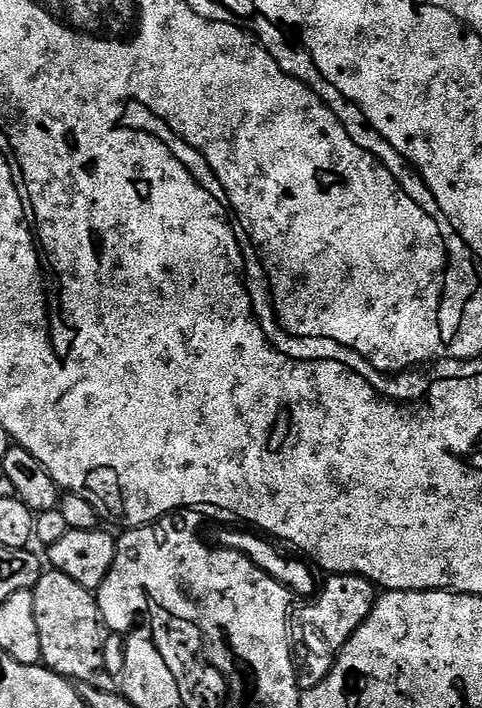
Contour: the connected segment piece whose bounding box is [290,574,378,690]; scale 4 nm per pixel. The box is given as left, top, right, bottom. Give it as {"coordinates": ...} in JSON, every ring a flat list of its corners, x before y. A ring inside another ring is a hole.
{"coordinates":[[332,574,327,579,328,581,321,586,316,601,297,620,295,617,290,628,292,661,296,671,296,681,302,690,313,688,327,678,328,672,336,664,336,657,344,649,349,638,358,630,358,626,362,626,362,622,366,622,366,618,372,613,372,608,376,604,378,589,366,578,351,576,350,574]]}

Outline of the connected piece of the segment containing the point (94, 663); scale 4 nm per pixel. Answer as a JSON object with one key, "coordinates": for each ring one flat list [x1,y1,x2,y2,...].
{"coordinates":[[55,570,45,571,35,588,31,589,31,594,34,598,34,618,38,618,38,638,42,638,43,667,73,682,95,681,95,676,104,668,104,636,106,637,104,620,96,605,95,595,78,586,74,578,66,578,66,574]]}

